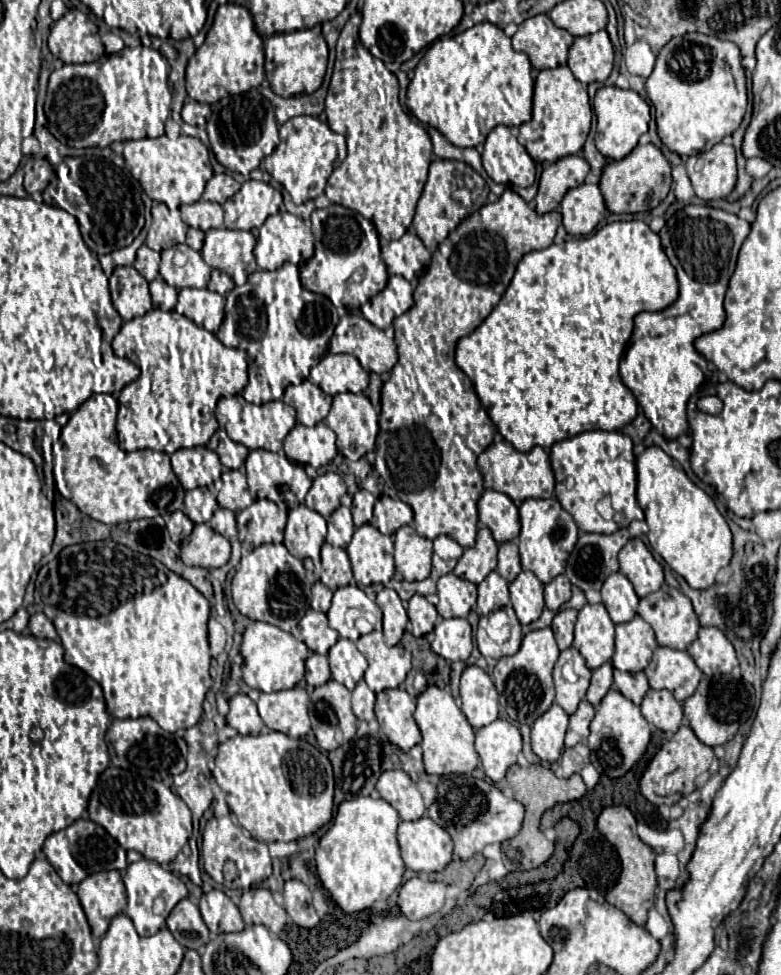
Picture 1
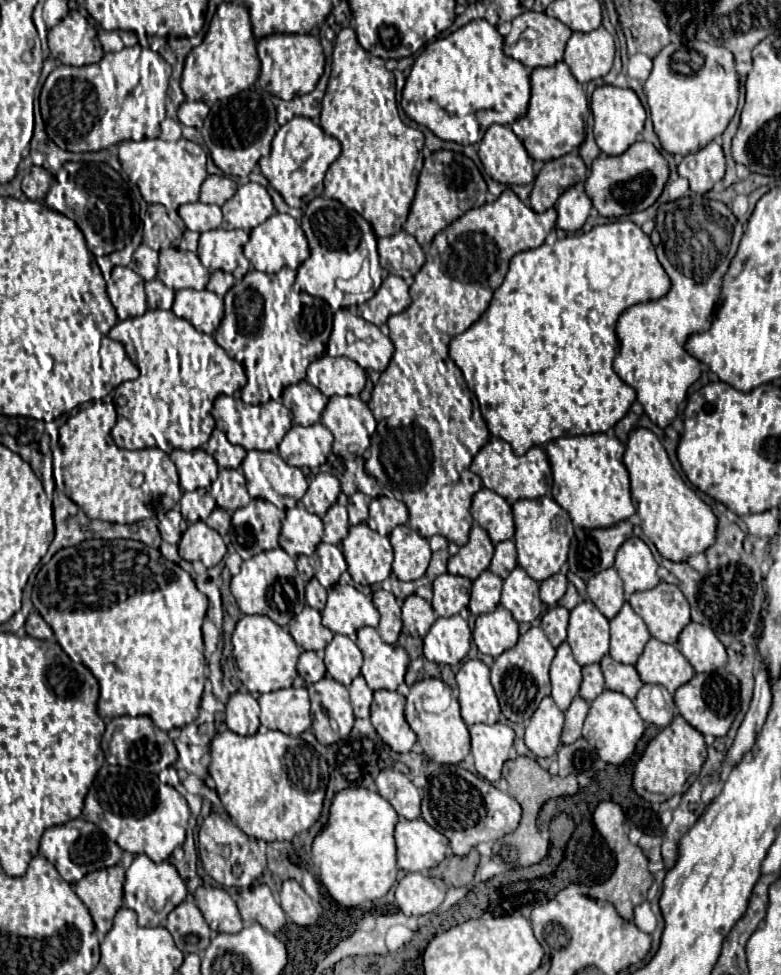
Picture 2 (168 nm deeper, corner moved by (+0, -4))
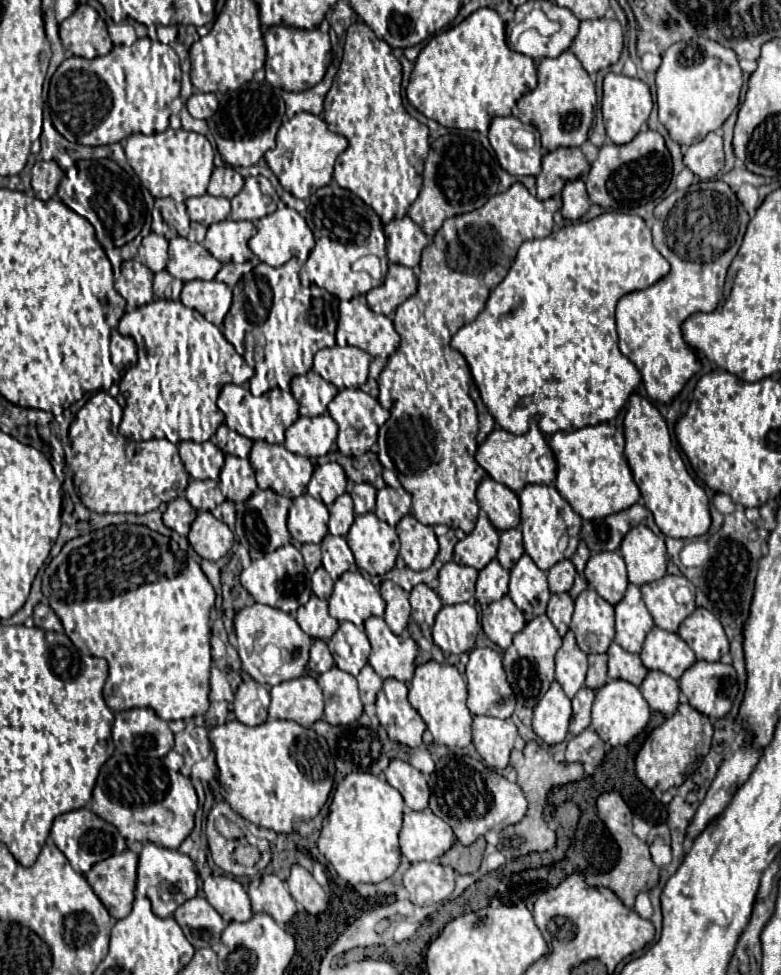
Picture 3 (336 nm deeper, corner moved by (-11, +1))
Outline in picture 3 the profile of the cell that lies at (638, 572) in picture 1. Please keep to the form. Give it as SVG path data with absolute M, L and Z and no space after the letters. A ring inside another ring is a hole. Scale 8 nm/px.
M636 525L624 537L620 553L628 567L628 581L644 585L666 575L666 545L646 525Z

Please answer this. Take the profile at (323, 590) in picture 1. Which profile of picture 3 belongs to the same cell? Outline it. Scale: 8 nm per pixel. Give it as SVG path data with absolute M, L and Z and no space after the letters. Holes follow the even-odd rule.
M318 567L312 575L312 591L320 597L320 599L328 599L332 595L332 579L330 575L324 571L324 567Z

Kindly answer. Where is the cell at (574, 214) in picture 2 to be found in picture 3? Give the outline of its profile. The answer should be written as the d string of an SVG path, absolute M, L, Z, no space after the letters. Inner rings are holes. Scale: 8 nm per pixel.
M582 179L568 181L562 189L562 209L560 209L562 217L576 221L588 211L588 207L590 207L590 199L586 193L584 181Z

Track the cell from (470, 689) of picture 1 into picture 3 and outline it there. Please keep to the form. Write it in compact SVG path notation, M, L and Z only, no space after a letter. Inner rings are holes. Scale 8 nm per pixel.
M476 647L470 651L470 661L466 665L466 685L468 685L468 709L472 715L490 715L498 719L508 719L514 713L516 697L506 681L506 673L502 669L502 657L490 647Z

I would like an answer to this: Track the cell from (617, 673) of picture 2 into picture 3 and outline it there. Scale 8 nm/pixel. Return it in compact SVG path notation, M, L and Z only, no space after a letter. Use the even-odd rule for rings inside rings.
M612 643L606 655L608 655L608 677L610 679L624 679L624 681L630 681L632 685L640 685L648 673L640 657L636 653L624 651L618 643Z

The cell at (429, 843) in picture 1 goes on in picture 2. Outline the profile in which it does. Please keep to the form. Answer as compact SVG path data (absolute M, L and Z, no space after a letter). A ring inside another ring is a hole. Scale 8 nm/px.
M401 818L395 826L397 864L405 872L427 872L443 862L449 840L431 828L423 818Z

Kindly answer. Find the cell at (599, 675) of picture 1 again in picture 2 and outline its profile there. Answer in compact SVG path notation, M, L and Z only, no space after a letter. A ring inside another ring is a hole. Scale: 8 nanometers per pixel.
M589 664L583 668L583 682L579 696L587 702L593 702L605 690L605 678L599 664Z

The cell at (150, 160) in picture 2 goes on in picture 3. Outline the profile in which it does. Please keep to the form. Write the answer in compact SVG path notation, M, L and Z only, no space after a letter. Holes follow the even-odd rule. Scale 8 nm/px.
M166 129L164 133L154 135L130 135L126 139L126 159L140 183L154 197L172 197L174 201L186 201L188 197L198 197L206 193L212 169L214 169L214 151L210 141L204 135L184 131L184 129Z

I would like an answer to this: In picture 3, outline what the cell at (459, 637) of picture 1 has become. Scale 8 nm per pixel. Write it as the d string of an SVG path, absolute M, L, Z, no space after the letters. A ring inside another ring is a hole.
M470 603L444 605L436 615L432 639L444 653L466 653L474 649L478 631L478 613Z

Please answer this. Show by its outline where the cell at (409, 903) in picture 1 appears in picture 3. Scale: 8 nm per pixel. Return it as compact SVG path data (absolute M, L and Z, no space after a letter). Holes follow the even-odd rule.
M438 861L412 863L404 873L404 887L414 905L432 905L444 901L454 891L454 869Z

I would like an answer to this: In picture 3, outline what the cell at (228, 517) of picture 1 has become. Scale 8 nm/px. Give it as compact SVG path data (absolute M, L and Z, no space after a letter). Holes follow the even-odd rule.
M224 501L220 507L212 511L212 514L216 519L224 521L232 531L235 530L236 510L232 501Z

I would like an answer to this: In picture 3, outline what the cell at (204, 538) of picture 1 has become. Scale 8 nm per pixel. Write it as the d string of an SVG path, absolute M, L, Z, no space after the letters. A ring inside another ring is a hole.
M200 511L192 523L188 541L202 559L218 561L230 551L234 543L234 535L224 521L218 521L208 511Z

